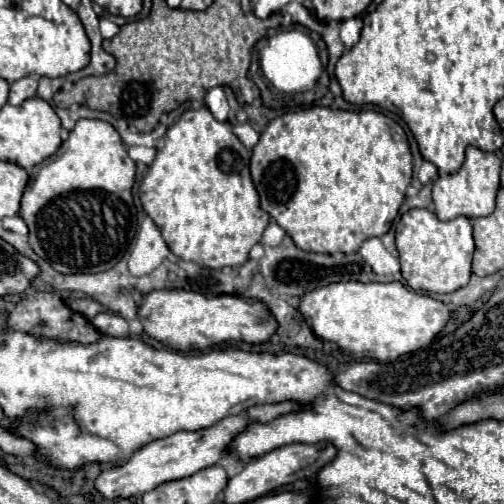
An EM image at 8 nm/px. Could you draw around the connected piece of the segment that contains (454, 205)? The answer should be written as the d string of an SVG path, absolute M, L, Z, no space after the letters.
M467 148L461 170L455 174L437 178L433 182L435 214L441 220L453 220L457 216L467 216L467 218L489 216L495 210L495 194L501 186L499 172L501 172L501 160L493 152L485 152L479 148Z

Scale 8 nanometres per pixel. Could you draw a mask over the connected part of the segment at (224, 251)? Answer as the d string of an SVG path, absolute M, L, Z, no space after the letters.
M207 106L187 110L167 130L165 142L157 150L155 160L143 178L141 202L177 258L201 264L205 268L239 266L249 260L251 246L261 240L263 230L271 220L271 216L259 206L259 194L249 174L249 158L251 150L247 150L233 134L231 124L215 120Z

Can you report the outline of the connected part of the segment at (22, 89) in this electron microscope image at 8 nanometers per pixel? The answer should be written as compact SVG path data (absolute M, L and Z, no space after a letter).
M25 76L17 82L11 82L11 92L9 92L9 104L19 106L27 98L33 98L37 92L37 78L35 76Z

